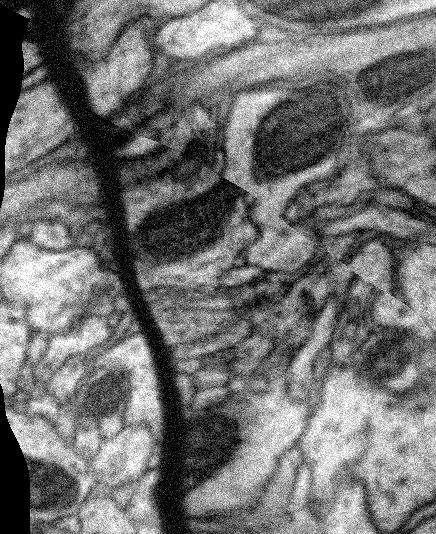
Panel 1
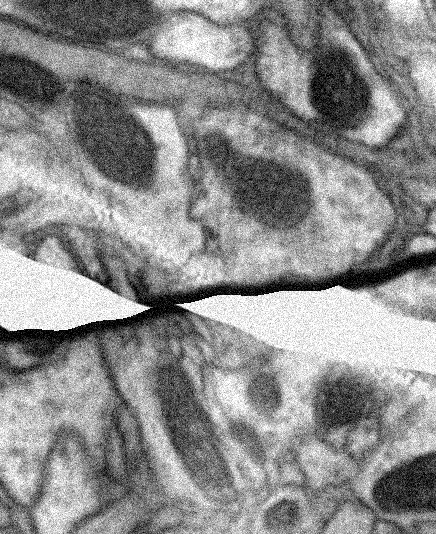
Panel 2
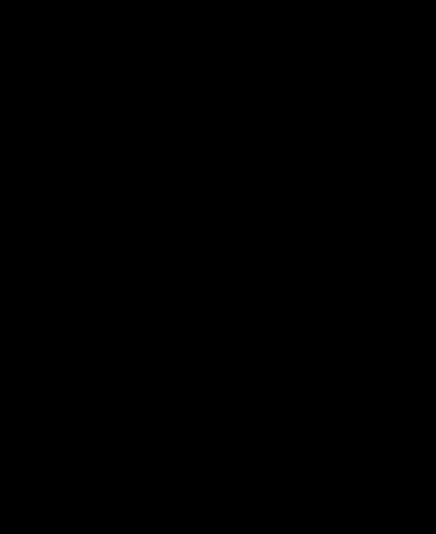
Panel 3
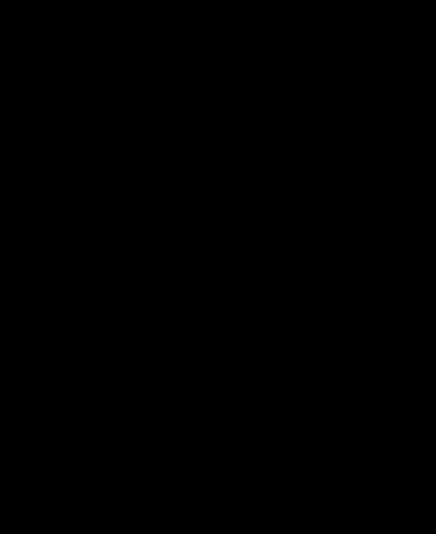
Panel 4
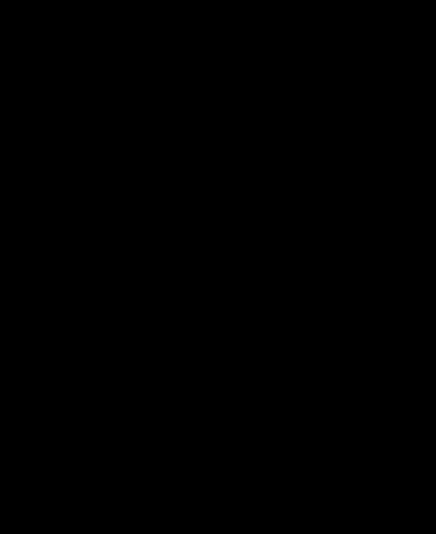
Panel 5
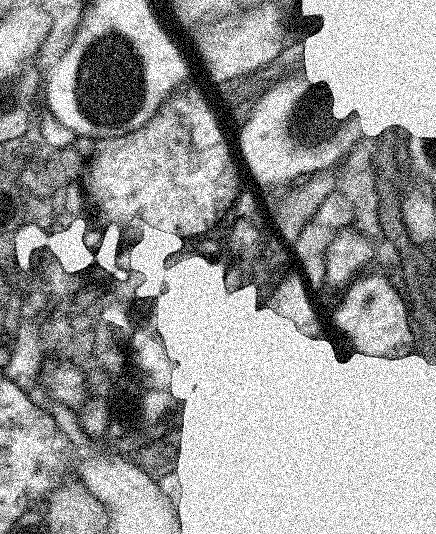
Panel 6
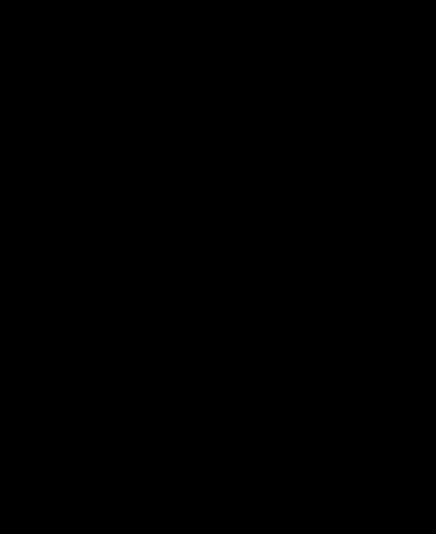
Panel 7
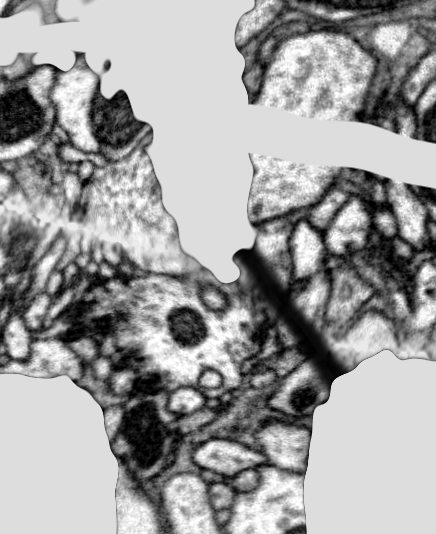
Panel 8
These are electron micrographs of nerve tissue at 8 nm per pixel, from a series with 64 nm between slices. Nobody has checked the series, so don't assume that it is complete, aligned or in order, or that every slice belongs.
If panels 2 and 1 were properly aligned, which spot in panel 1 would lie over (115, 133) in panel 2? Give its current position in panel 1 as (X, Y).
(300, 119)

